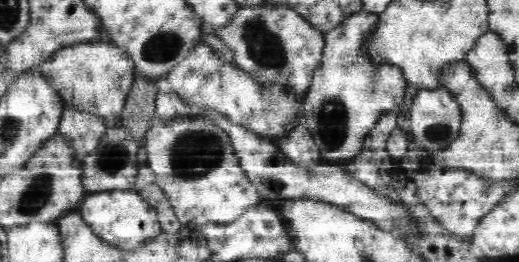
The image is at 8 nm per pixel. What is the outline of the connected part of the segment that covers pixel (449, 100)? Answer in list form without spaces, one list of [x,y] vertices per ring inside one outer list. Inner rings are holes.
[[[444,87],[422,88],[411,99],[411,141],[425,152],[444,149],[458,135],[461,111],[456,98]]]

